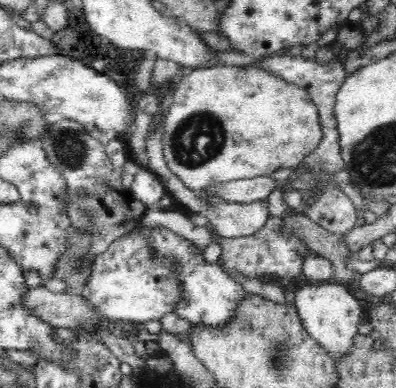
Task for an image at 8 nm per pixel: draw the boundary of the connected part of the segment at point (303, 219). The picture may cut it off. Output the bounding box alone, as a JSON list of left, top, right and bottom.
[287,210,362,286]

